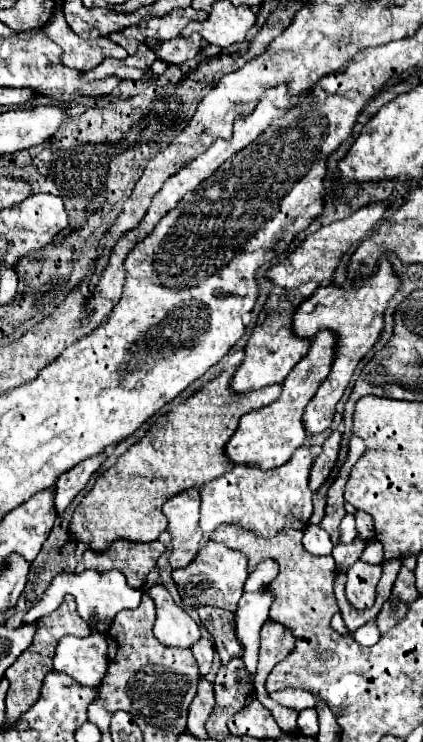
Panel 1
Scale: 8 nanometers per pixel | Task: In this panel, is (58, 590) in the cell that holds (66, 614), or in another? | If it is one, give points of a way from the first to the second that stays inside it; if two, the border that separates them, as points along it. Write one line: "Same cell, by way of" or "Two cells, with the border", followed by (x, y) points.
Two cells, with the border (35, 624), (40, 618), (57, 610), (60, 604), (62, 604), (64, 596), (72, 595), (75, 598), (79, 616), (93, 627)

